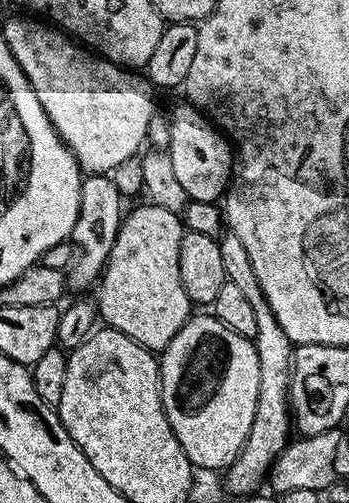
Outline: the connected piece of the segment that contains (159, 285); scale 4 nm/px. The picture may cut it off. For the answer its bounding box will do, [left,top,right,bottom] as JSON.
[96,202,192,354]

